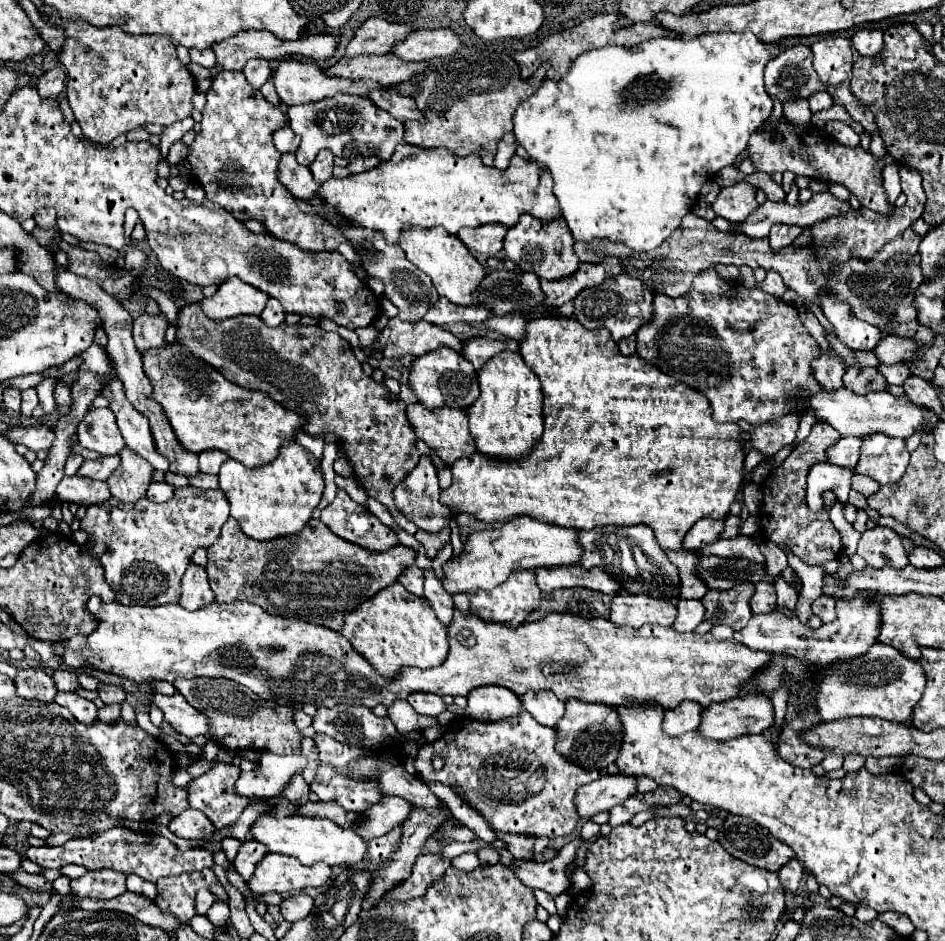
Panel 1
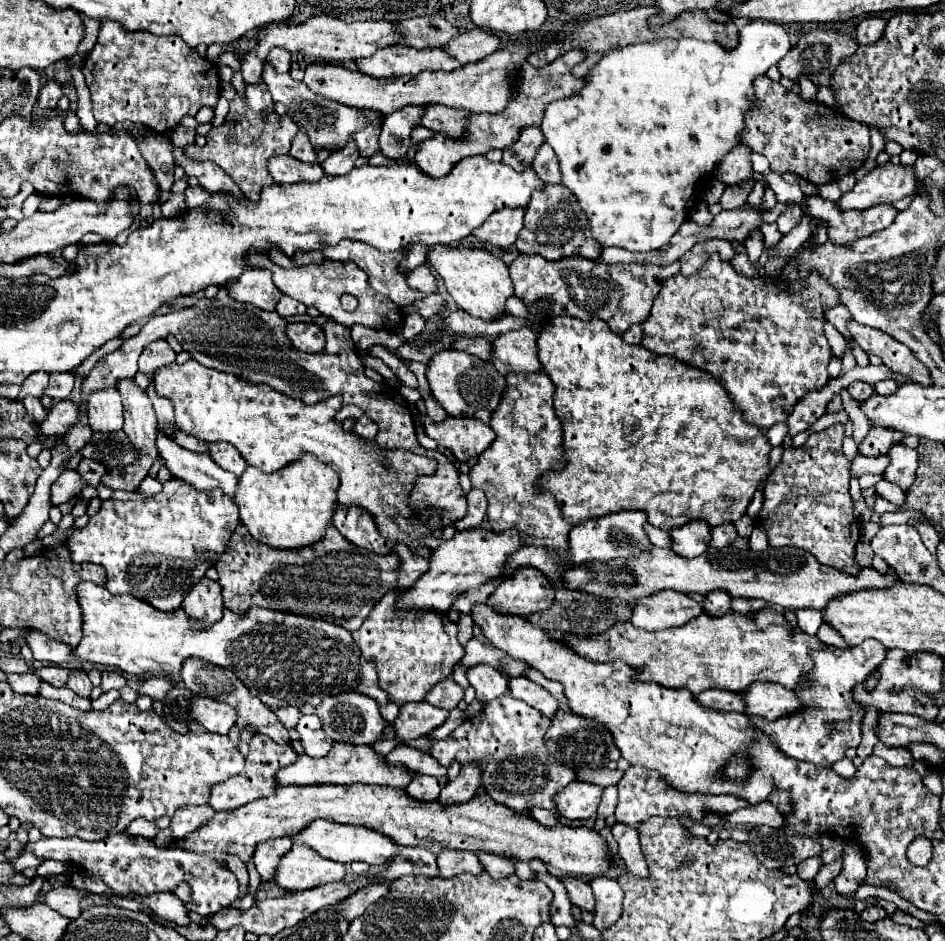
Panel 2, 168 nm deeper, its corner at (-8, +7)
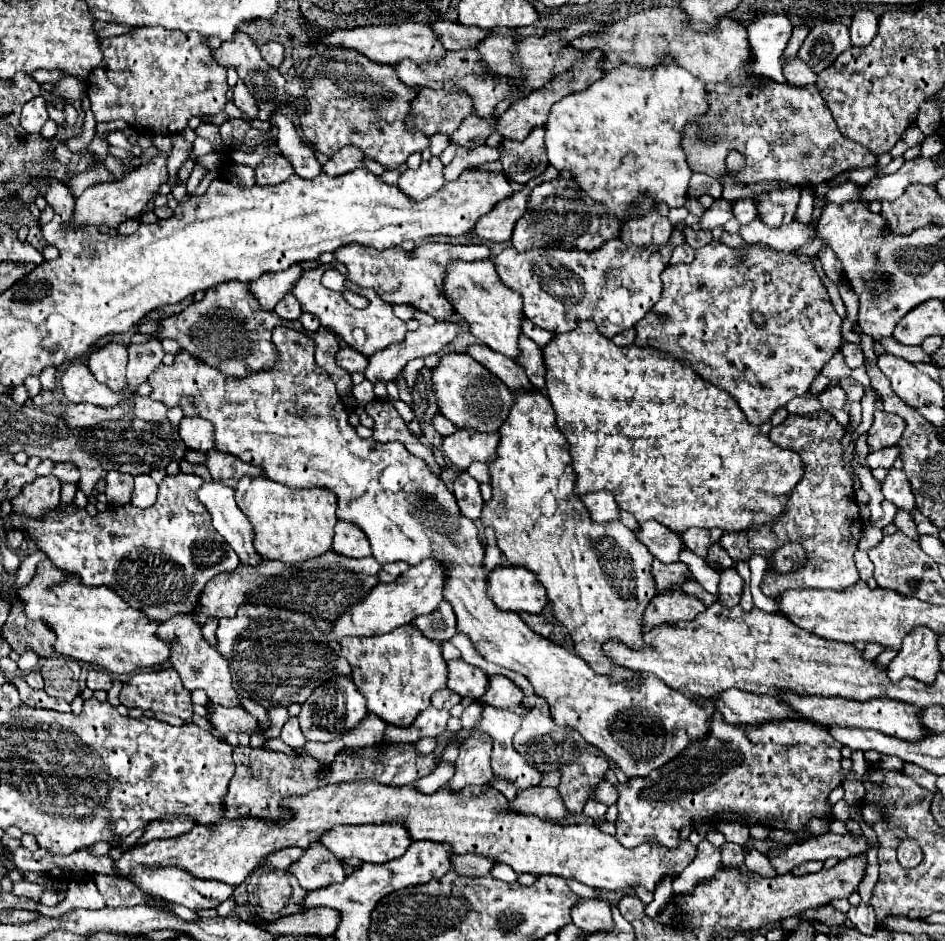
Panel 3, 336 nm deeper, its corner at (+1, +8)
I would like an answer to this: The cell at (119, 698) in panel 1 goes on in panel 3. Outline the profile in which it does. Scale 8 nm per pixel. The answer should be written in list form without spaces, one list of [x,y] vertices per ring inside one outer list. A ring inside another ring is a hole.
[[[90,669],[90,673],[88,673],[88,683],[86,683],[86,685],[88,685],[92,691],[96,691],[96,689],[108,691],[108,689],[112,687],[112,679],[110,679],[110,675],[104,673],[104,671]]]

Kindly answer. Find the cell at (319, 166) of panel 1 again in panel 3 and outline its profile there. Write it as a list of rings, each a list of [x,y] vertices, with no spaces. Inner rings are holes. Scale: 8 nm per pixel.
[[[346,145],[322,165],[322,171],[328,175],[334,175],[334,177],[344,175],[344,173],[350,173],[350,171],[362,167],[362,159],[364,159],[364,153],[358,147]]]

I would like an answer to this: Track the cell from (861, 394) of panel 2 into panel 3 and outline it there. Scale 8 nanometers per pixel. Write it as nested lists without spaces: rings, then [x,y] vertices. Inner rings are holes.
[[[834,385],[834,387],[828,387],[828,389],[824,389],[820,393],[820,401],[822,401],[822,407],[826,411],[844,409],[846,403],[848,403],[848,395],[846,395],[846,391],[840,385]]]

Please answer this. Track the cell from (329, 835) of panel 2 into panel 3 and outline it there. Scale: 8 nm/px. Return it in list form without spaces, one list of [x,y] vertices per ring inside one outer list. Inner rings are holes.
[[[380,823],[380,825],[358,825],[358,827],[340,825],[340,827],[334,827],[334,829],[326,831],[318,839],[318,843],[324,845],[326,849],[330,849],[330,853],[334,857],[338,857],[340,861],[346,861],[346,859],[354,857],[362,863],[386,863],[386,861],[392,861],[392,859],[400,857],[408,849],[412,839],[400,823],[396,823],[396,825]]]

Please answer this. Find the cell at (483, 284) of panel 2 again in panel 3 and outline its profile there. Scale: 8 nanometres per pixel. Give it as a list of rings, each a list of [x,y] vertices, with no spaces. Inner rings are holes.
[[[490,259],[486,261],[450,261],[446,265],[444,277],[444,295],[470,325],[470,333],[492,351],[498,351],[506,357],[518,355],[518,335],[520,335],[520,317],[522,317],[522,297],[520,293],[508,289],[498,281],[498,273]]]

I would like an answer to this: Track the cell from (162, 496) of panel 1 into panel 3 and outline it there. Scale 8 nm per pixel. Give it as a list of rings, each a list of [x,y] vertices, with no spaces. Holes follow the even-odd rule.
[[[136,475],[130,503],[134,507],[150,507],[156,503],[156,493],[158,493],[158,485],[150,479],[150,475]]]

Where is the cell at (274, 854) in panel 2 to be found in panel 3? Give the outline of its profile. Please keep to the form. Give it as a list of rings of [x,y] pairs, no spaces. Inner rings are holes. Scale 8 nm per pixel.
[[[300,847],[280,849],[280,853],[274,853],[274,855],[266,857],[266,861],[264,861],[260,867],[268,867],[268,869],[286,869],[286,867],[292,865],[300,855],[302,855],[302,849],[300,849]]]

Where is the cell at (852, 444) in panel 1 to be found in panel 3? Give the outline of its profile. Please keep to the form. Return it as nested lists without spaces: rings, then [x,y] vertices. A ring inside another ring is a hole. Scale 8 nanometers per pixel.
[[[886,411],[874,413],[874,423],[868,431],[868,449],[878,451],[884,447],[892,447],[904,433],[904,419],[898,415],[890,415]]]

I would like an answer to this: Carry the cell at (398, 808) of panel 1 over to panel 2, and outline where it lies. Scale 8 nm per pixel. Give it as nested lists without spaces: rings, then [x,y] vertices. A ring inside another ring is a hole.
[[[415,776],[409,786],[405,788],[407,794],[413,798],[421,798],[421,802],[431,802],[439,798],[439,792],[447,784],[449,778],[435,778],[435,776]]]

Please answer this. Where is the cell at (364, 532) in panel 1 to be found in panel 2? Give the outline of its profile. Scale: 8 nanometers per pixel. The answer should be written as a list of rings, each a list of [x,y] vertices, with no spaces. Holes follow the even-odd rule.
[[[339,506],[333,518],[333,526],[343,538],[347,538],[347,542],[355,546],[367,548],[375,554],[389,554],[393,550],[391,542],[385,542],[381,538],[379,530],[375,530],[375,522],[371,522],[363,510],[343,510]]]

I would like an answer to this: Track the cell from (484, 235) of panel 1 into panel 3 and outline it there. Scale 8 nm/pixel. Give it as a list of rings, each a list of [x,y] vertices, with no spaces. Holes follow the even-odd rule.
[[[516,191],[512,197],[500,201],[490,213],[482,215],[474,227],[474,233],[480,239],[490,243],[506,243],[510,241],[514,223],[526,213],[526,201],[530,191]]]

